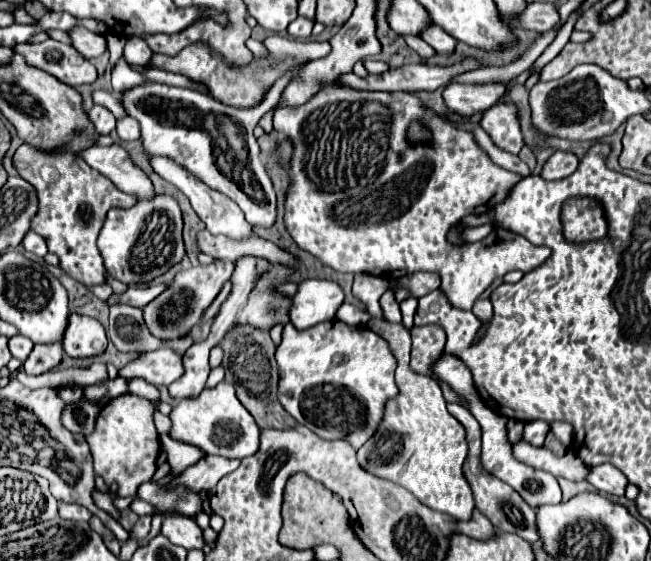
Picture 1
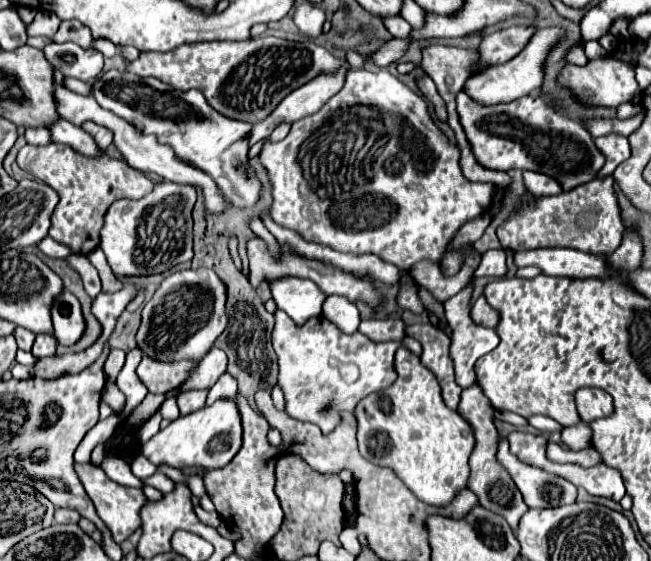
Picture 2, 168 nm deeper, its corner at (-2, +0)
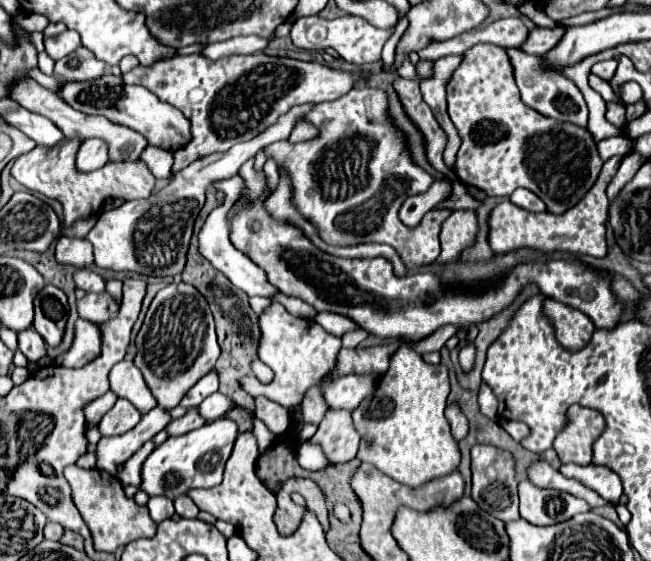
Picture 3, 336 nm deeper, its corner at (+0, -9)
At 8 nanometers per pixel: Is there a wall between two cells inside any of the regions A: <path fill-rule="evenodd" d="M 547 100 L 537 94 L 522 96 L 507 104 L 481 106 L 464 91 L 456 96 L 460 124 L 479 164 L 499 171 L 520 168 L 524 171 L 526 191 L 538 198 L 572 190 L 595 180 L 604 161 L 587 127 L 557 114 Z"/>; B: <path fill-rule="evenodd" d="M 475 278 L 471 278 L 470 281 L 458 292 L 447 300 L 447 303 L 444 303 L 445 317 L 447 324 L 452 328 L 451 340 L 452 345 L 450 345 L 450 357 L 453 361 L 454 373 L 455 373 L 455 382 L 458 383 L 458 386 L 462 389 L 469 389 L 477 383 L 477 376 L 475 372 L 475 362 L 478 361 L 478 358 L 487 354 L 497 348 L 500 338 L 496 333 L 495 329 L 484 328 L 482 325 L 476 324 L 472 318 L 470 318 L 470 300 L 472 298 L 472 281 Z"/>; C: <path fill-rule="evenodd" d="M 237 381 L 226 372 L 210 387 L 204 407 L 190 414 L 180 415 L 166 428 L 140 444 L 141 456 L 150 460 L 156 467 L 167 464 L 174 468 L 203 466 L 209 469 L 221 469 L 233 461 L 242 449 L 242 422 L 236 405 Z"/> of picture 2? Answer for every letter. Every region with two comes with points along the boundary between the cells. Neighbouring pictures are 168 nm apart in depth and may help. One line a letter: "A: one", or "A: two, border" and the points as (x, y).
A: two, border (524, 171), (529, 169), (549, 174), (563, 190)
B: one
C: two, border (234, 399), (232, 397), (219, 397), (210, 404), (205, 405)

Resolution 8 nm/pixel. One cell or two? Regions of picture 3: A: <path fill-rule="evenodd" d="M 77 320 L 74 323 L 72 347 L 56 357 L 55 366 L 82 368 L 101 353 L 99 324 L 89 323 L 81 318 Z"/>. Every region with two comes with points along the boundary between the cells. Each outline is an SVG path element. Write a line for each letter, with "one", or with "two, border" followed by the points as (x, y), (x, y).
A: one

